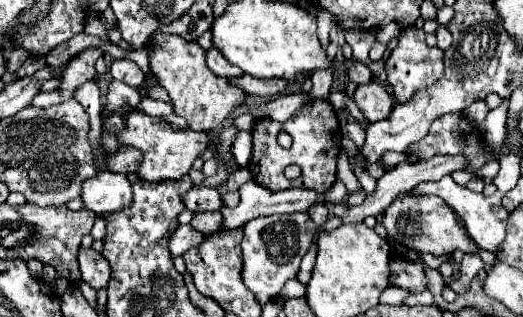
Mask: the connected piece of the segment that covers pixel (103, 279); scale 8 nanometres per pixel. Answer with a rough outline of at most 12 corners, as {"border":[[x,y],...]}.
{"border":[[95,249],[79,251],[83,281],[109,287],[111,265]]}

